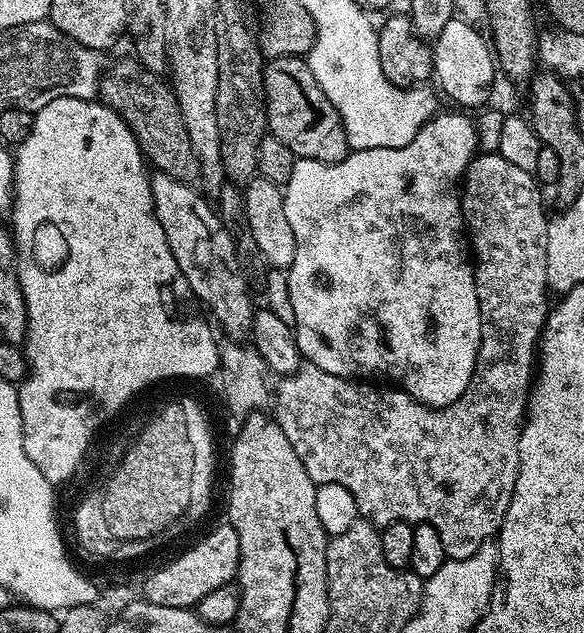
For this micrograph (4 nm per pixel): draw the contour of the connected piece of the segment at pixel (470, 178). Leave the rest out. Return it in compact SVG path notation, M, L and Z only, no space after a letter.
M479 152L468 164L465 174L460 183L460 197L462 199L462 219L466 221L466 233L470 249L472 251L472 261L474 263L474 279L476 280L476 296L480 300L480 320L482 321L482 339L478 349L478 359L476 368L472 372L472 380L468 380L468 388L464 388L462 395L452 404L447 406L426 406L418 402L411 394L397 388L386 388L381 390L378 384L371 384L366 380L351 380L332 376L324 372L324 368L316 368L308 361L303 361L296 372L285 375L282 382L276 386L276 401L273 403L272 410L276 415L276 421L288 436L288 444L296 448L296 456L300 456L300 464L304 464L304 472L317 485L340 484L352 492L352 500L356 500L356 508L359 515L365 521L374 523L381 528L393 522L408 522L417 524L427 522L440 532L440 540L444 540L447 559L467 558L480 548L480 544L491 541L502 529L502 521L508 512L508 504L512 504L512 492L516 488L516 476L518 475L518 465L520 456L520 436L522 435L522 424L526 416L526 407L530 396L532 385L532 375L536 370L536 347L539 345L542 328L546 325L546 249L548 248L548 213L542 207L542 194L538 191L538 182L534 179L535 175L524 168L516 168L516 164L504 160L496 152Z

